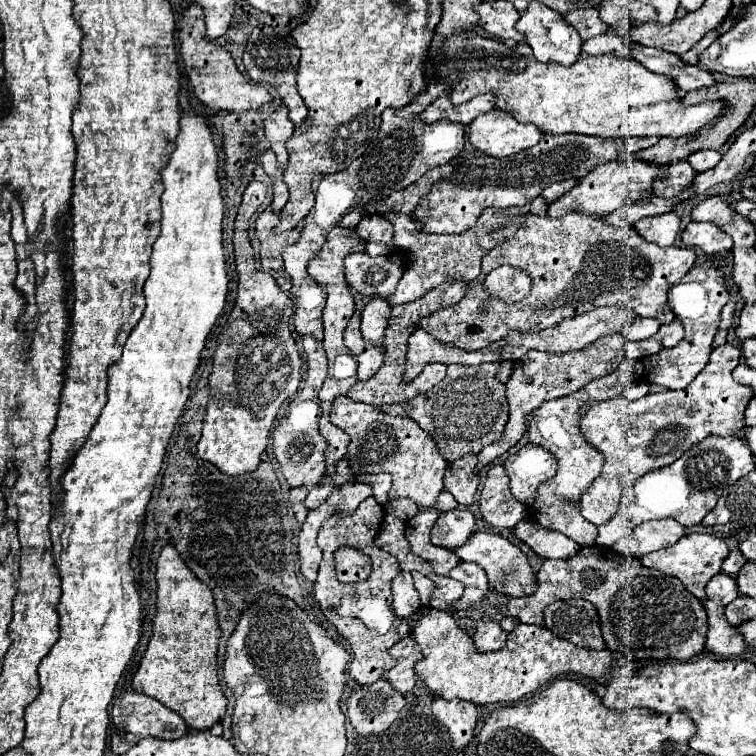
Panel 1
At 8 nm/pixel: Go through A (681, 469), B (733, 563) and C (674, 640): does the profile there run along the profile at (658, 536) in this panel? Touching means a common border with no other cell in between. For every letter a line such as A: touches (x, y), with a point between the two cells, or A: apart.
A: touches (650, 520)
B: apart
C: touches (624, 554)

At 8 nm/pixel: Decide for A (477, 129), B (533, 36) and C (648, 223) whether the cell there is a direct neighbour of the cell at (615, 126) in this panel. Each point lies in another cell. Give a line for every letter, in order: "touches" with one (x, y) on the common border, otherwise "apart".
A: touches (518, 120)
B: touches (551, 60)
C: apart

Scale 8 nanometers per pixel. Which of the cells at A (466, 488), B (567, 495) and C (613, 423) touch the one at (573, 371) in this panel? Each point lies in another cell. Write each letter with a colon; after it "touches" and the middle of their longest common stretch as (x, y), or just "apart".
A: touches (476, 465)
B: touches (571, 392)
C: apart

